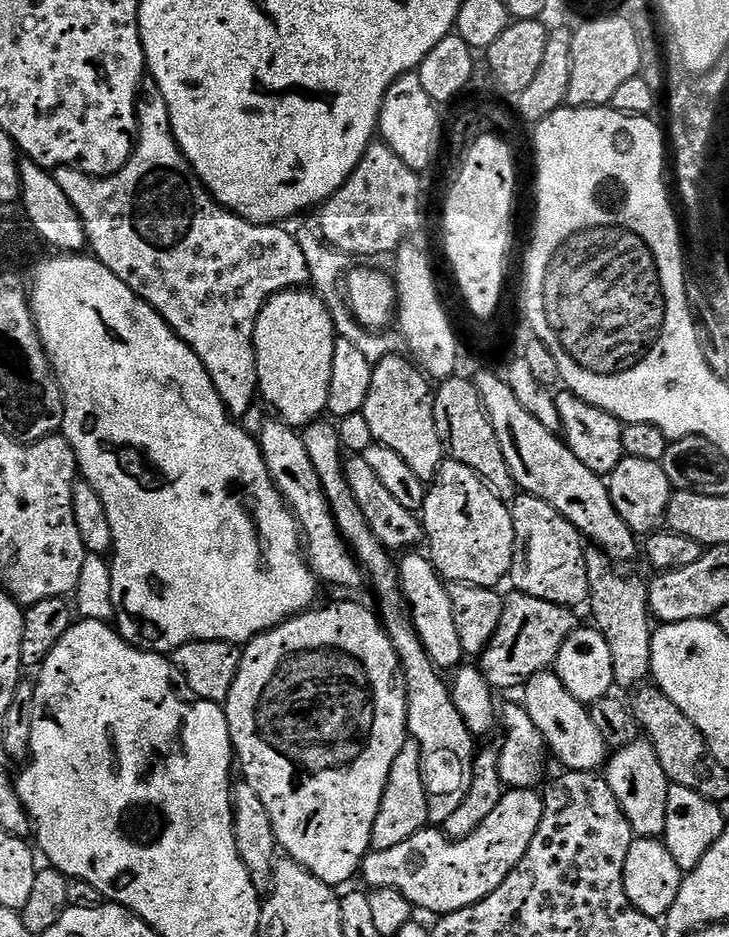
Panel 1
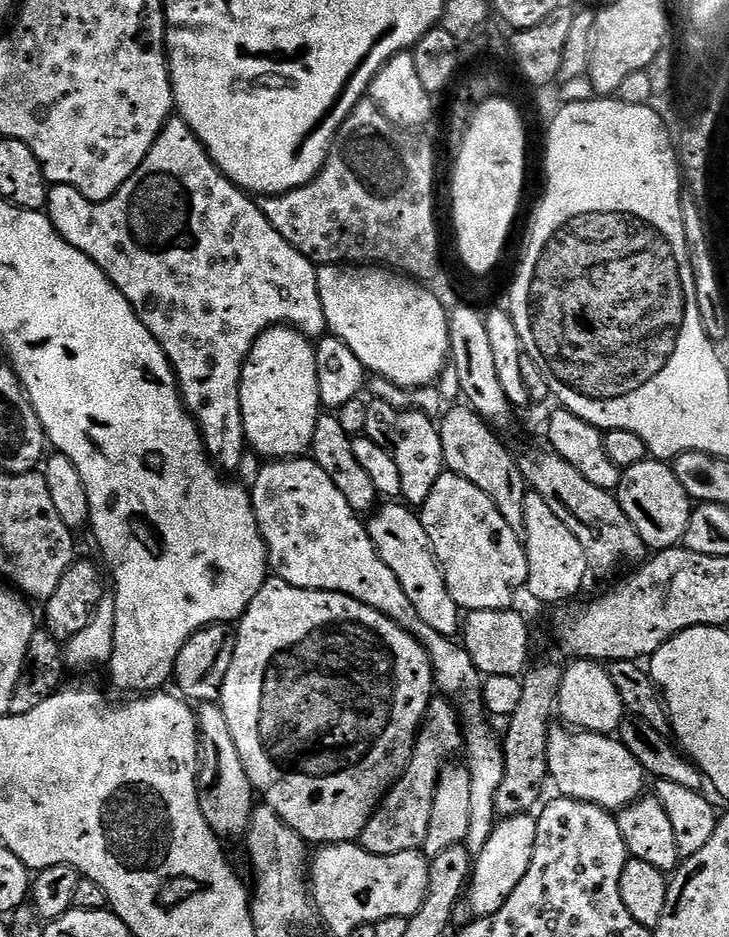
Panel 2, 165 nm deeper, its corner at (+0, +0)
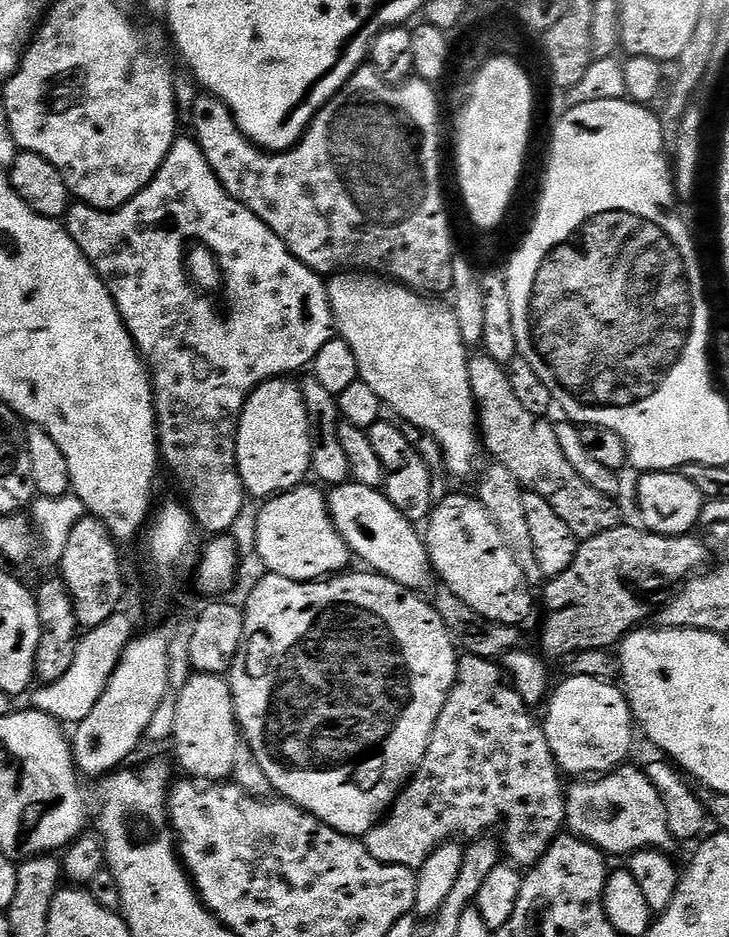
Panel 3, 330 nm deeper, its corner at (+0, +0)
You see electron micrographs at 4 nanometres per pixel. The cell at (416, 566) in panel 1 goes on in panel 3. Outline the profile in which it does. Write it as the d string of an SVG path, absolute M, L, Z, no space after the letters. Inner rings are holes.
M349 482L335 485L327 497L336 529L357 561L365 560L371 571L398 582L403 588L424 590L420 588L434 580L425 537L416 533L417 525L407 520L381 489Z

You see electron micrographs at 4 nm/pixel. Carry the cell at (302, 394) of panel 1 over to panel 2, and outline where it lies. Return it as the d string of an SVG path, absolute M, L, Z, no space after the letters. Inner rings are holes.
M277 326L268 328L254 342L246 362L242 366L240 379L240 405L247 447L265 461L300 458L312 447L314 426L322 415L318 394L318 366L316 344L296 328Z

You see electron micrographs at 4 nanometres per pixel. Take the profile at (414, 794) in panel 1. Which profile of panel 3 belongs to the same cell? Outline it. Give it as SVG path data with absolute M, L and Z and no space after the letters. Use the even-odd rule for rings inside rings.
M461 655L456 661L456 681L450 690L450 698L446 698L446 706L442 706L442 714L438 714L438 722L434 726L434 734L430 734L430 746L426 746L426 754L418 766L418 770L412 775L412 779L404 785L392 807L388 809L383 821L373 826L364 837L362 843L366 850L378 862L389 864L390 866L406 866L413 870L418 870L443 844L455 841L456 836L465 836L465 841L473 842L481 839L485 835L484 828L496 828L500 823L504 823L504 836L502 835L502 848L507 859L513 865L527 870L533 864L538 863L542 854L556 841L566 828L566 784L562 779L560 768L556 764L554 754L550 750L550 742L544 733L544 725L539 719L532 717L533 709L512 687L503 667L497 661L487 660L481 656Z

